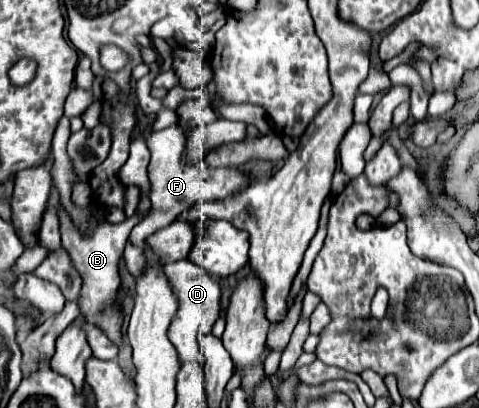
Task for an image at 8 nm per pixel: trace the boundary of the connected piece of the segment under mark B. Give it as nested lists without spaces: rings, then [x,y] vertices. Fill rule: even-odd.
[[[55,188],[51,190],[47,204],[53,206],[53,208],[57,208],[61,244],[67,250],[73,268],[81,276],[81,292],[79,292],[79,300],[77,300],[79,302],[79,316],[85,316],[85,320],[89,324],[95,324],[97,328],[101,328],[109,336],[109,340],[113,340],[117,344],[117,348],[119,348],[117,362],[123,368],[123,372],[127,374],[127,378],[133,380],[135,366],[131,362],[131,346],[129,346],[129,342],[125,342],[123,332],[121,332],[121,328],[123,328],[123,310],[121,310],[121,304],[119,304],[119,284],[121,284],[121,278],[119,278],[119,260],[123,258],[123,248],[125,248],[125,242],[129,238],[131,228],[135,224],[139,224],[147,214],[145,212],[135,212],[125,222],[111,224],[111,222],[105,220],[105,212],[103,210],[97,211],[94,215],[99,218],[98,227],[91,238],[83,238],[81,232],[77,230],[77,226],[73,224],[71,216],[67,214],[67,210],[63,208],[63,204],[59,200],[59,192]]]

